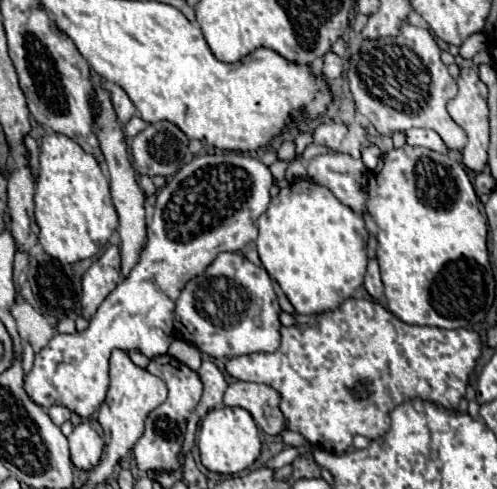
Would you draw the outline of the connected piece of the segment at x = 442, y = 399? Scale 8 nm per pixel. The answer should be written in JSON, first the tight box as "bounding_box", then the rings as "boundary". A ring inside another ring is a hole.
{"bounding_box":[226,298,480,454],"boundary":[[[348,298],[338,310],[324,312],[320,318],[324,316],[326,322],[318,322],[318,316],[314,316],[308,324],[292,328],[282,326],[282,348],[278,352],[234,356],[226,362],[226,372],[236,380],[260,382],[276,388],[282,394],[282,412],[290,418],[290,428],[306,436],[314,446],[334,454],[350,450],[356,434],[370,440],[382,436],[390,426],[388,412],[414,396],[434,400],[444,408],[458,408],[480,356],[480,336],[474,330],[444,330],[436,326],[406,324],[378,302],[362,298]],[[356,388],[366,388],[368,396],[358,396]]]}

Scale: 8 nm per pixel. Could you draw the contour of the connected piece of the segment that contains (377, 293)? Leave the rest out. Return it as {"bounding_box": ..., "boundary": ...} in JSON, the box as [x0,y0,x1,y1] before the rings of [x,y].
{"bounding_box":[364,260,384,300],"boundary":[[[376,260],[368,262],[368,272],[364,276],[364,288],[368,290],[368,294],[374,300],[382,300],[384,292],[382,292],[382,280],[380,280],[380,272],[378,272],[378,262]]]}

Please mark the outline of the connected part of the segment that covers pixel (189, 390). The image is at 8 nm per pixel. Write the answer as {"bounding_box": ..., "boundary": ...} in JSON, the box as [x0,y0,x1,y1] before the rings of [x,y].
{"bounding_box":[132,354,202,472],"boundary":[[[170,354],[152,358],[146,370],[166,382],[168,398],[166,398],[166,402],[162,406],[158,406],[146,418],[146,430],[144,430],[144,434],[140,436],[140,440],[136,442],[136,446],[132,450],[134,458],[136,458],[136,464],[144,472],[180,468],[182,466],[180,448],[182,448],[182,440],[184,440],[184,432],[186,432],[184,426],[186,426],[188,416],[194,412],[194,408],[198,406],[198,402],[202,398],[202,382],[200,382],[200,378],[198,378],[198,374],[194,370],[190,370],[186,364],[174,360]]]}

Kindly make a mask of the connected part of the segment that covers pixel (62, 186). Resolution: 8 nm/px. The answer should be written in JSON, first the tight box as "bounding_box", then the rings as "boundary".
{"bounding_box":[34,134,118,264],"boundary":[[[48,134],[42,138],[40,146],[40,180],[36,184],[36,194],[34,194],[34,216],[40,226],[40,244],[42,248],[62,264],[74,264],[78,260],[86,260],[96,256],[110,240],[112,232],[118,228],[118,212],[112,204],[110,198],[110,188],[108,188],[108,178],[104,170],[100,168],[98,160],[84,152],[80,144],[70,140],[68,136],[62,134]]]}

